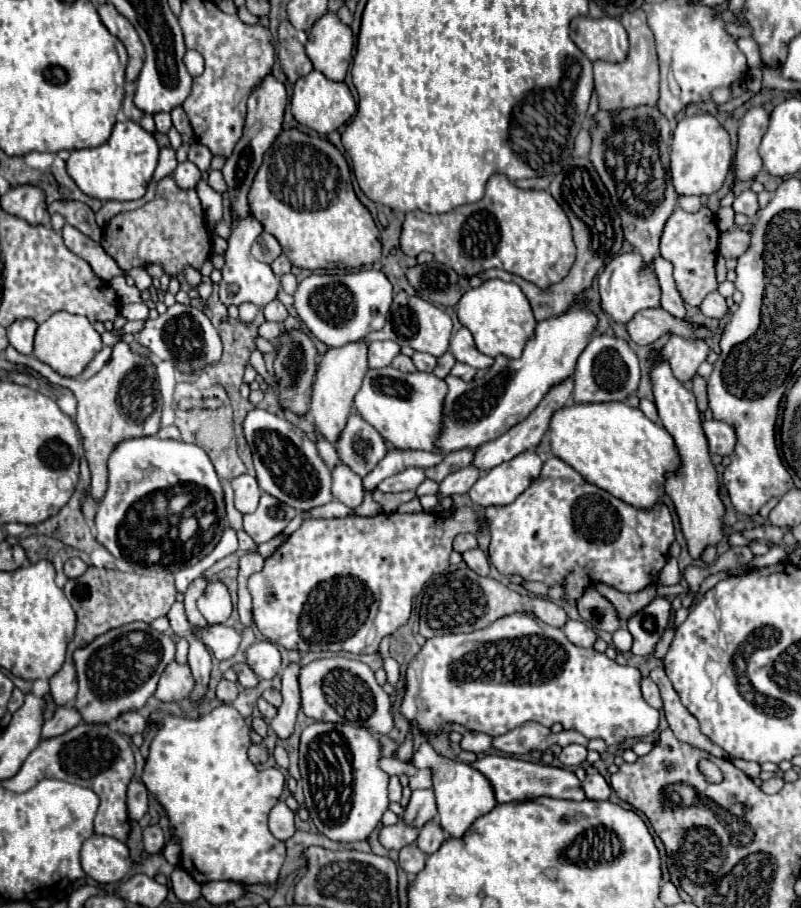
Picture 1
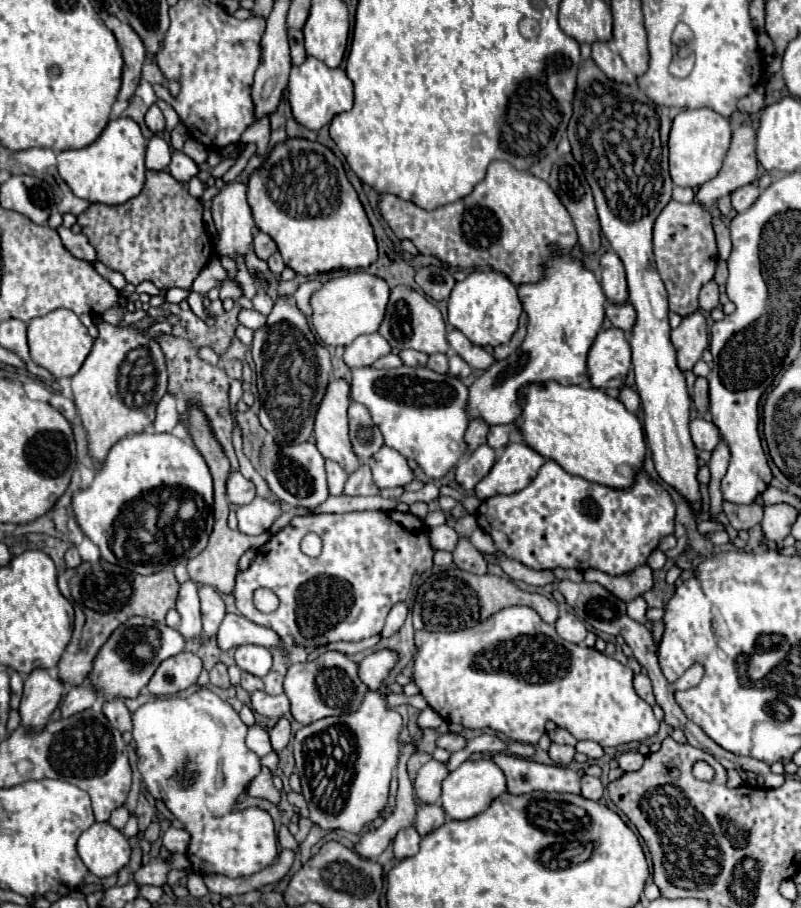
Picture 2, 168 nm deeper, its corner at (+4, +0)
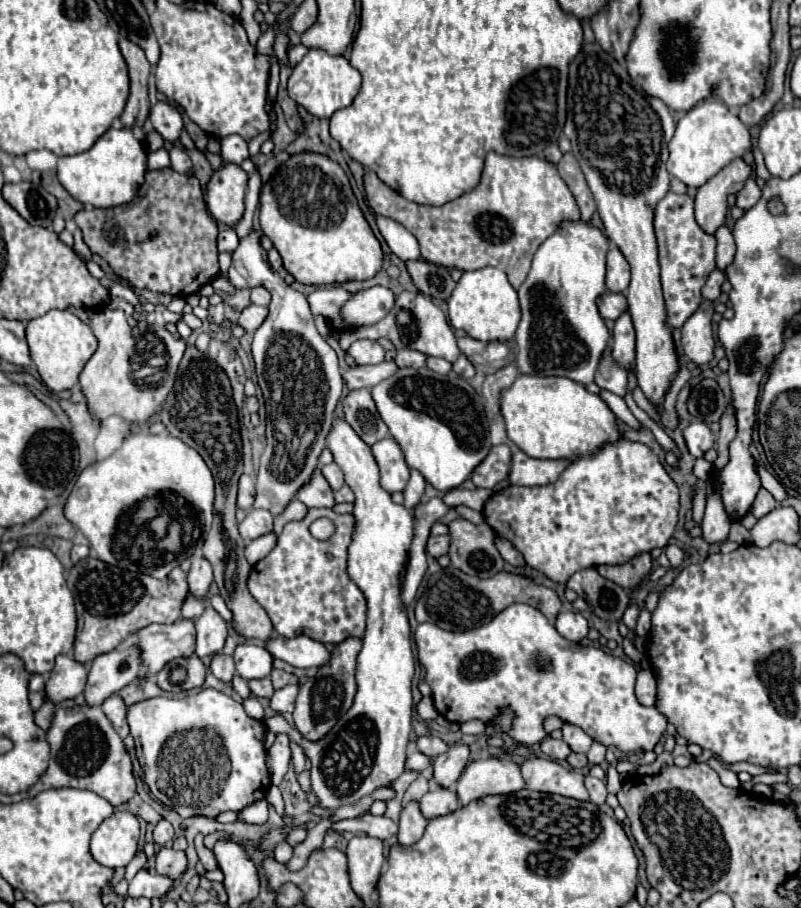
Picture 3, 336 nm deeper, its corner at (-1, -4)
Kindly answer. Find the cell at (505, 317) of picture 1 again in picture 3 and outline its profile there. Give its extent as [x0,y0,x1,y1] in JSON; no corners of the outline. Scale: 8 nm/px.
[448,267,520,343]

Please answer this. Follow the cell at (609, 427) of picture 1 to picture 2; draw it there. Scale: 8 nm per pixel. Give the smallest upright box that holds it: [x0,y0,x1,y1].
[517,381,645,489]

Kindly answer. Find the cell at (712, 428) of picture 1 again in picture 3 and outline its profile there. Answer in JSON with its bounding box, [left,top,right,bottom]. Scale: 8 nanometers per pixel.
[684,421,716,457]

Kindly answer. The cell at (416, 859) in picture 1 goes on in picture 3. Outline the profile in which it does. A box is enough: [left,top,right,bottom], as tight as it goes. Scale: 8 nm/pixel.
[398,803,428,847]

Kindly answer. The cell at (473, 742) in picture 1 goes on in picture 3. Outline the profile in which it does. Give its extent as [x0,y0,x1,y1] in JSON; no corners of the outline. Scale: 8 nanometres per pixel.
[416,735,450,757]

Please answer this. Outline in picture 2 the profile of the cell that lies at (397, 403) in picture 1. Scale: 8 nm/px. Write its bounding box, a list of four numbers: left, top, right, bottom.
[351,365,469,479]

